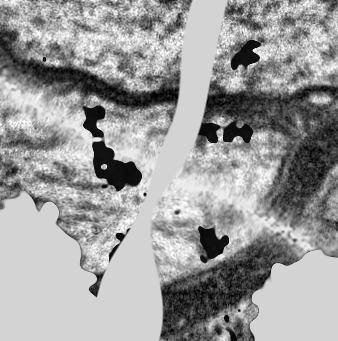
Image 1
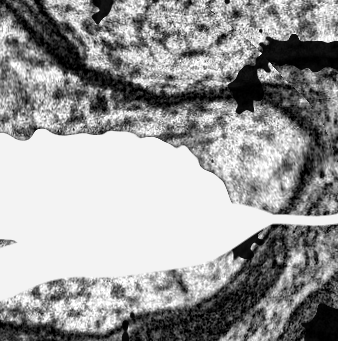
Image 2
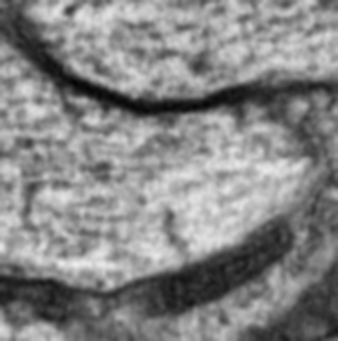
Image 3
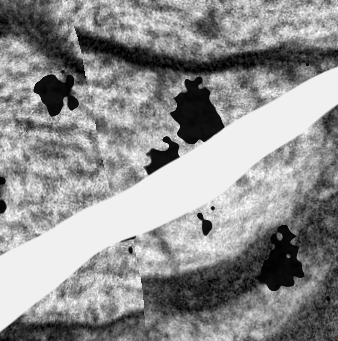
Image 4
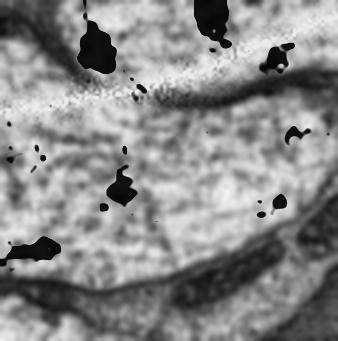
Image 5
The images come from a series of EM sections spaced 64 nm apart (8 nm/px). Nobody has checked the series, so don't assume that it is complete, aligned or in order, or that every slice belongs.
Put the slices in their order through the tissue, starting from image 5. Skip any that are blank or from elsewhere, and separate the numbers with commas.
5, 4, 3, 2, 1

